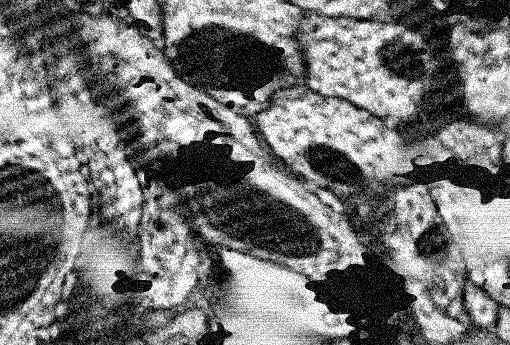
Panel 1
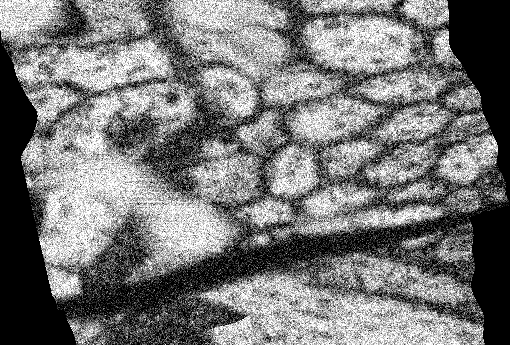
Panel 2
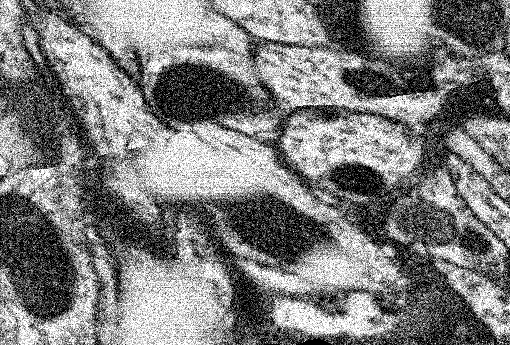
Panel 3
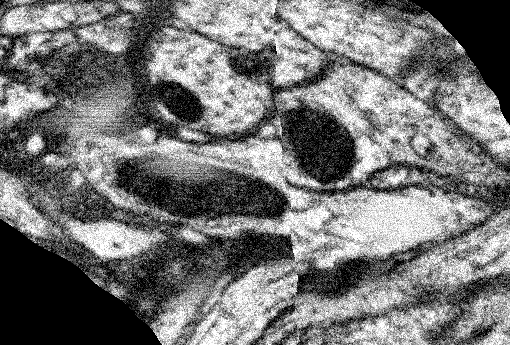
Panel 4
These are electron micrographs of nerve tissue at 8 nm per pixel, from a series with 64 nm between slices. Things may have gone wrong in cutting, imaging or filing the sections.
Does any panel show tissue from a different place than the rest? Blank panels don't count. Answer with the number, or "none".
2

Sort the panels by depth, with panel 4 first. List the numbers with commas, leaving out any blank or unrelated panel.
4, 3, 1

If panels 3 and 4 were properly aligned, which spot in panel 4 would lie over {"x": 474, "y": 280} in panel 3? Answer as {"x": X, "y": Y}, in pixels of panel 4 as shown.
{"x": 5, "y": 90}

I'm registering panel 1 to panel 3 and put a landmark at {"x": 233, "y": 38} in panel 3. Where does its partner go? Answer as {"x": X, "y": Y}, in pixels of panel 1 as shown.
{"x": 257, "y": 2}

